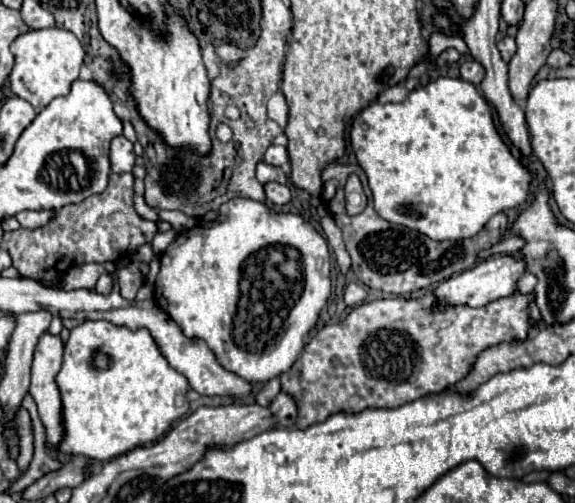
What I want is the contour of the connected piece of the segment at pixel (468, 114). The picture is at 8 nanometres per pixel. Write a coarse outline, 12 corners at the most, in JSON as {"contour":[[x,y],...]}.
{"contour":[[476,85],[368,105],[350,143],[378,215],[436,241],[534,173]]}

